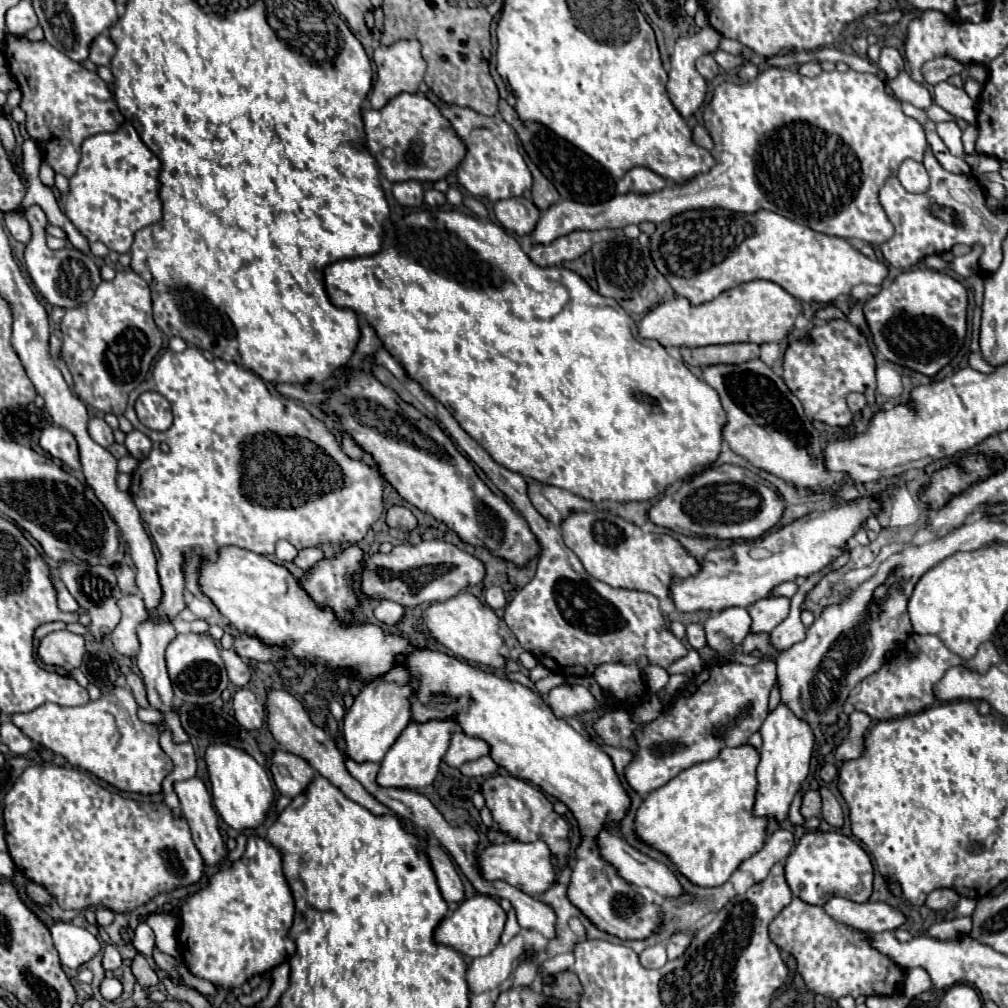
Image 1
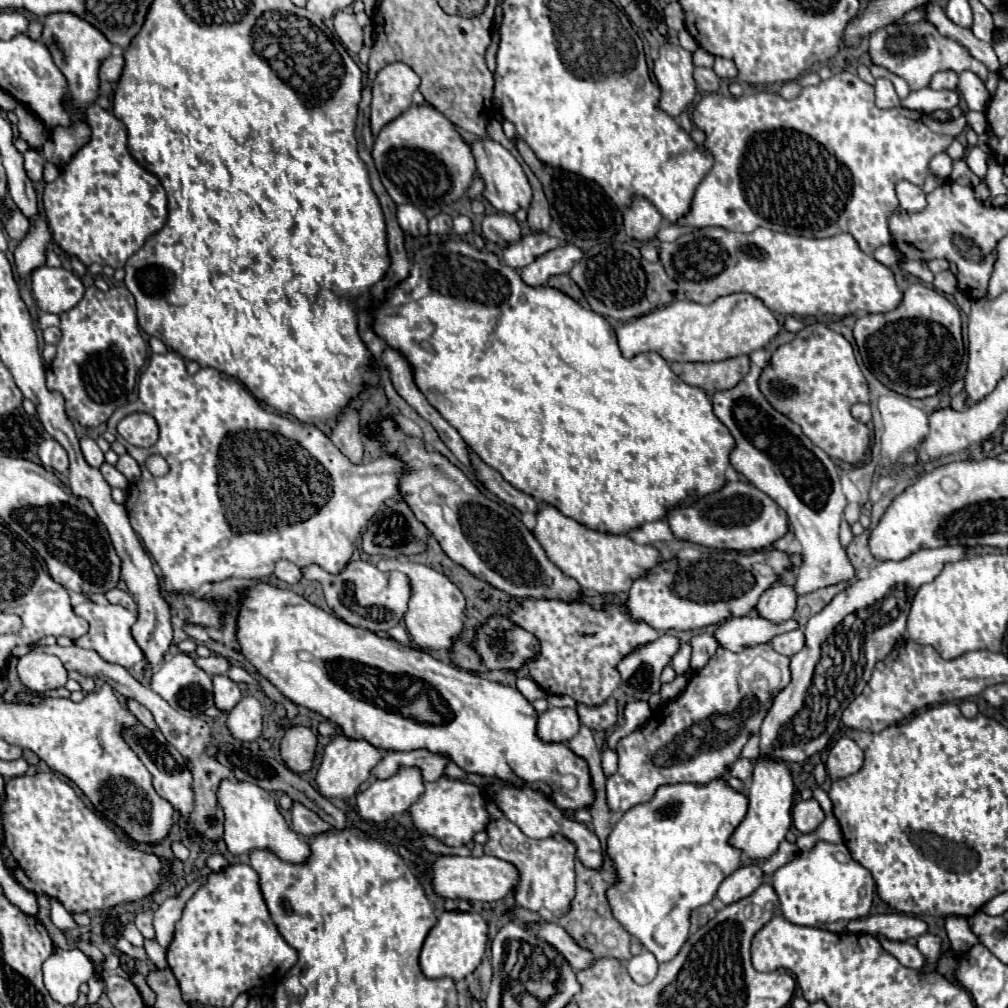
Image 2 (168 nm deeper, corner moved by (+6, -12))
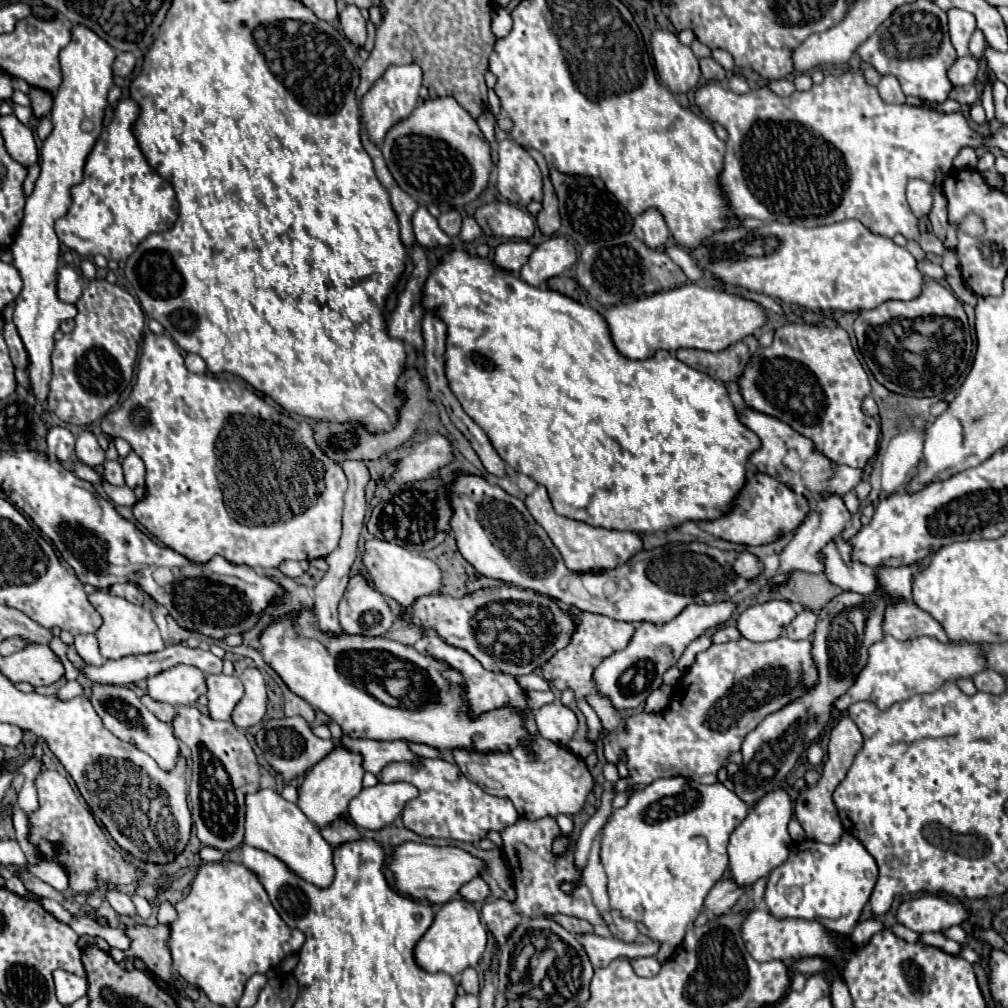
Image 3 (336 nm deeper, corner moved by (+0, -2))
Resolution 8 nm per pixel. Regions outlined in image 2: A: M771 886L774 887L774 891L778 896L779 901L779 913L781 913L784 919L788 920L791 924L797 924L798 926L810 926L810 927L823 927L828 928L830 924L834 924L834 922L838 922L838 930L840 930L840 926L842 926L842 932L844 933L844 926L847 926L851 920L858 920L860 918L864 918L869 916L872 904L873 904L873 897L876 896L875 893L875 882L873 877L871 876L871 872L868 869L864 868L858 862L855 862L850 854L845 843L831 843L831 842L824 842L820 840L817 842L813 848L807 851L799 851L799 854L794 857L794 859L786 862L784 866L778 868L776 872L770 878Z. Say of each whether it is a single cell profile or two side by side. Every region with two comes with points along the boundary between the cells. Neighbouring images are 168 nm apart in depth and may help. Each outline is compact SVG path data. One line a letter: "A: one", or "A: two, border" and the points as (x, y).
A: one

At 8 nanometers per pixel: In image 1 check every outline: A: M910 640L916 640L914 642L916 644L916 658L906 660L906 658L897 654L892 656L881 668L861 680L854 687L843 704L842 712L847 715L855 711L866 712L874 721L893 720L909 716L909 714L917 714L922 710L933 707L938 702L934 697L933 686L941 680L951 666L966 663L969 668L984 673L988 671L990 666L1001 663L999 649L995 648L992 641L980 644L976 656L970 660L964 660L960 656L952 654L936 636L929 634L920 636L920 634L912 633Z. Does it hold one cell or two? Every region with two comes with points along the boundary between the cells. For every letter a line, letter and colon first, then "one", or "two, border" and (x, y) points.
A: one

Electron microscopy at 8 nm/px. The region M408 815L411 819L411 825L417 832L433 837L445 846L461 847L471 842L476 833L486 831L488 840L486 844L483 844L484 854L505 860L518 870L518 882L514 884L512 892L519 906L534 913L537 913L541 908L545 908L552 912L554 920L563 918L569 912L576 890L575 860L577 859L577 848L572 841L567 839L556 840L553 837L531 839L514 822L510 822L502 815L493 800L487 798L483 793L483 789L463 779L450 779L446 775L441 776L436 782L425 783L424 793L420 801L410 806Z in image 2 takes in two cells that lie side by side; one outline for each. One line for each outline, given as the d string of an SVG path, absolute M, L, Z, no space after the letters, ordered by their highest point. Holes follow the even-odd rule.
M443 775L436 782L425 783L420 801L410 806L408 815L417 832L433 837L445 846L461 847L471 842L476 833L485 831L490 824L487 799L483 789L475 784Z
M487 799L487 812L491 821L486 827L488 840L483 844L484 854L505 860L518 870L518 882L514 884L513 895L519 906L537 913L541 908L552 912L554 920L563 918L570 910L575 898L575 860L577 848L567 839L531 839L514 822L510 822L498 810L492 799Z

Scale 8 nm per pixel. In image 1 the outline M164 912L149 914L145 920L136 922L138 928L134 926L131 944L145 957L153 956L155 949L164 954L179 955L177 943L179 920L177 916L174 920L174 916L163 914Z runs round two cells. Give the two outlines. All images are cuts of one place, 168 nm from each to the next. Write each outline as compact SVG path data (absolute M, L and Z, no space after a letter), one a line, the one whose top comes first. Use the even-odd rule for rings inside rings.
M165 911L149 914L144 920L152 928L155 935L155 949L168 955L179 955L177 943L177 931L179 920L176 916L163 914Z
M144 920L136 922L135 925L138 928L134 926L134 938L131 940L132 946L138 953L143 954L145 957L153 956L155 950L155 935L152 928Z

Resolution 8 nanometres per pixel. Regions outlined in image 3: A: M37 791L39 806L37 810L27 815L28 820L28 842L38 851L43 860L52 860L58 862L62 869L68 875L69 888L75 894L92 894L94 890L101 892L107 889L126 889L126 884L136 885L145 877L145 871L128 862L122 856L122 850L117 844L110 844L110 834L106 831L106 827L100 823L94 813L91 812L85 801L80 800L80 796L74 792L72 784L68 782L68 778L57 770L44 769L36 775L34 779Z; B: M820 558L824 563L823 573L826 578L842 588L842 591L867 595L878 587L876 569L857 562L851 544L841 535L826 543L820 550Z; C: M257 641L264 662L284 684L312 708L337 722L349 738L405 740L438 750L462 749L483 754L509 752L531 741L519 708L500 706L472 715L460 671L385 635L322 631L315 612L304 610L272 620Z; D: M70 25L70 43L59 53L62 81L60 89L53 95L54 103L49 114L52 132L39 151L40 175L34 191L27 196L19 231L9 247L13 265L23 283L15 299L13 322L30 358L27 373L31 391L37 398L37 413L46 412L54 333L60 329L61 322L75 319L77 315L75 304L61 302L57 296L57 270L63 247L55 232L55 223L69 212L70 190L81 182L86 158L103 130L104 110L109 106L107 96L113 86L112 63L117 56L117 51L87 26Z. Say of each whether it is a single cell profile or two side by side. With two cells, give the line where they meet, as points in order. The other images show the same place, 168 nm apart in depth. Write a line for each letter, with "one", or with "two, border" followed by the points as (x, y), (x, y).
A: one
B: one
C: one
D: one

